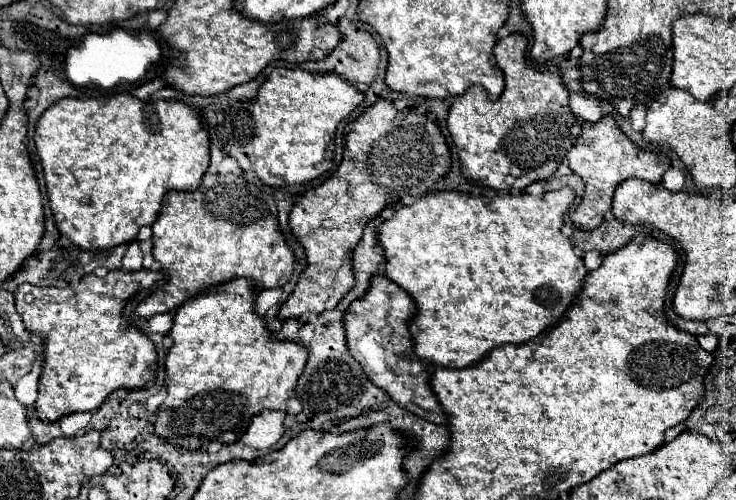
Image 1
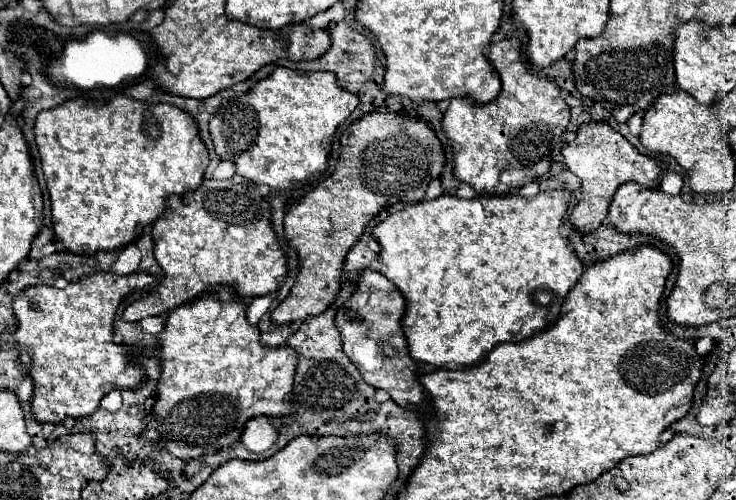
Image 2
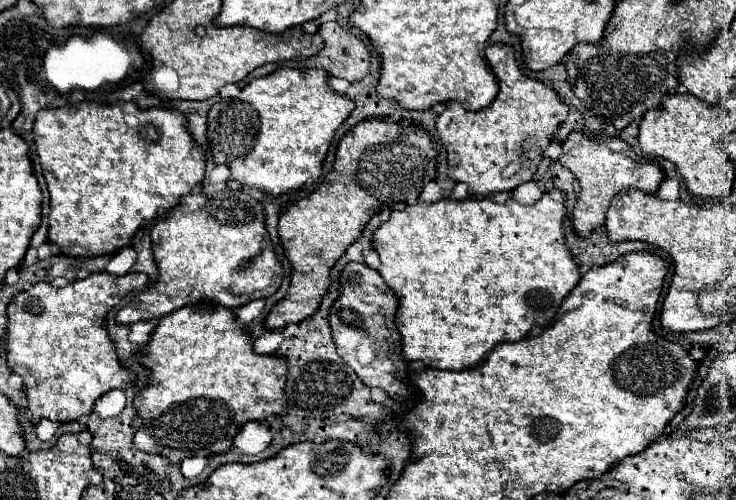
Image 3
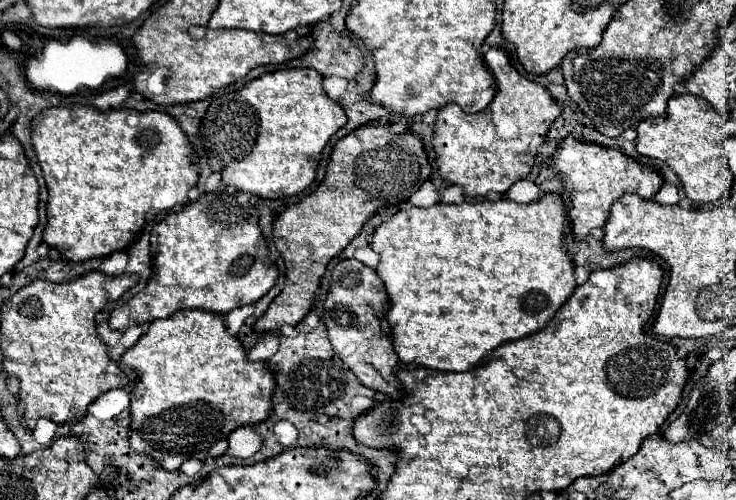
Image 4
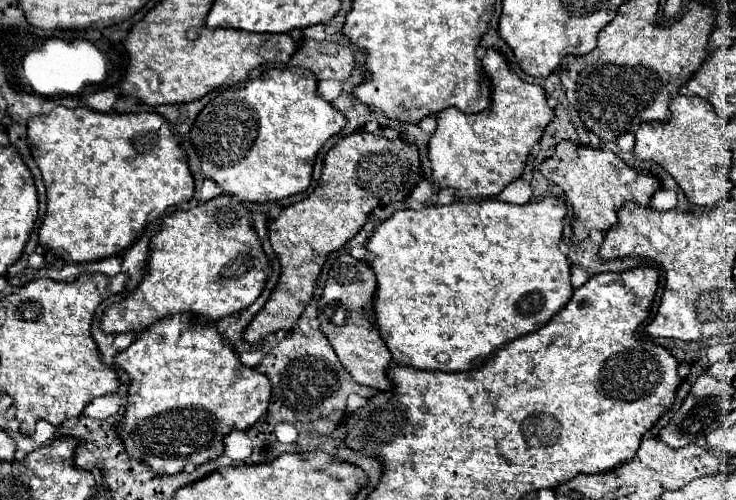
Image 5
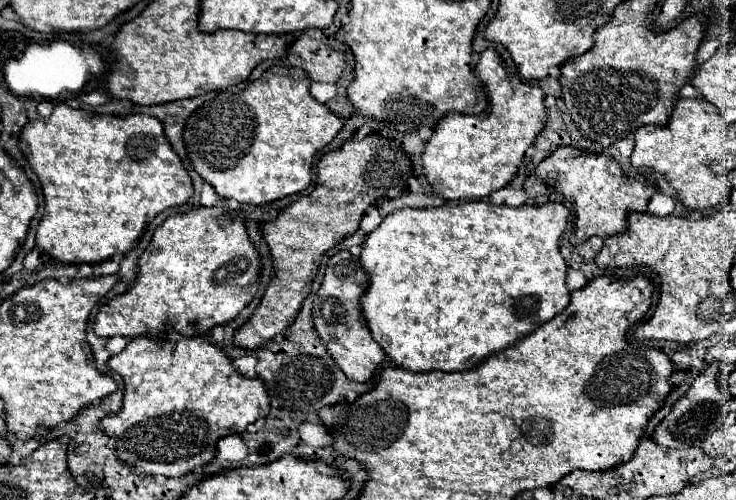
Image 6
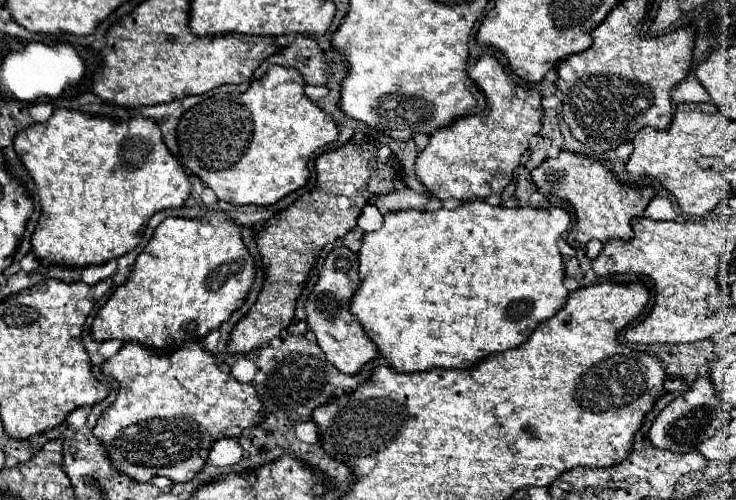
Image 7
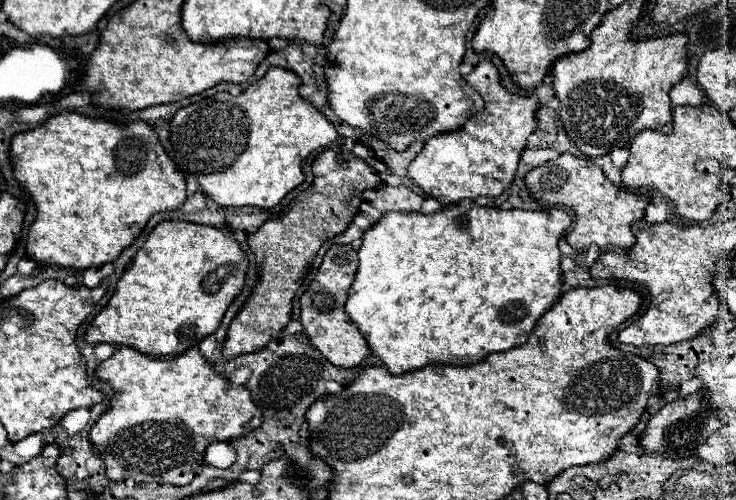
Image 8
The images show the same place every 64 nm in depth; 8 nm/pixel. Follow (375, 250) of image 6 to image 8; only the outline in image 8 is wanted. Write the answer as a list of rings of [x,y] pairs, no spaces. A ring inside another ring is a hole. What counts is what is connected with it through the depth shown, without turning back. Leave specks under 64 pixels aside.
[[[472,202],[468,210],[466,210],[466,206],[454,204],[454,206],[442,208],[442,210],[434,212],[434,214],[422,214],[422,212],[388,212],[388,214],[382,216],[382,220],[380,220],[374,228],[366,230],[364,236],[362,236],[362,246],[360,246],[360,250],[358,250],[358,258],[360,258],[360,264],[358,264],[358,278],[354,280],[354,284],[352,284],[352,288],[350,288],[348,302],[346,302],[346,312],[348,312],[348,316],[354,320],[354,324],[360,328],[360,332],[364,334],[364,338],[368,340],[370,350],[386,364],[386,368],[388,368],[392,374],[402,374],[402,372],[420,370],[420,368],[424,368],[424,366],[428,366],[428,364],[472,366],[472,364],[484,360],[484,358],[486,358],[488,354],[492,354],[492,352],[504,352],[504,350],[510,350],[510,348],[516,348],[516,346],[522,346],[524,342],[528,342],[528,336],[530,336],[534,324],[558,302],[558,298],[562,296],[562,272],[560,272],[560,250],[558,250],[558,240],[560,240],[560,236],[570,228],[570,224],[572,224],[570,216],[568,216],[564,210],[558,210],[558,208],[552,208],[552,210],[546,210],[546,212],[544,212],[544,210],[536,210],[536,212],[534,212],[534,210],[516,210],[516,208],[512,208],[512,210],[502,210],[502,208],[492,208],[492,206],[480,206],[480,204],[476,204],[476,202]]]

